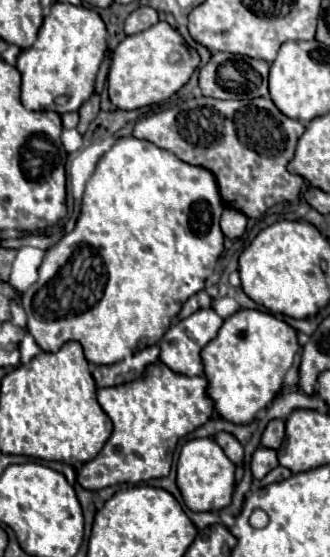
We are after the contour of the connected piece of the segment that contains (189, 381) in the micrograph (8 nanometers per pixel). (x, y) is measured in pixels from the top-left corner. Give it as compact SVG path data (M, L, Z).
M156 361L132 383L98 389L98 403L112 419L114 429L102 451L78 471L78 483L88 491L98 491L118 483L140 483L166 477L180 437L192 433L212 417L214 403L208 399L206 387L208 381L204 377L178 375L162 361Z

